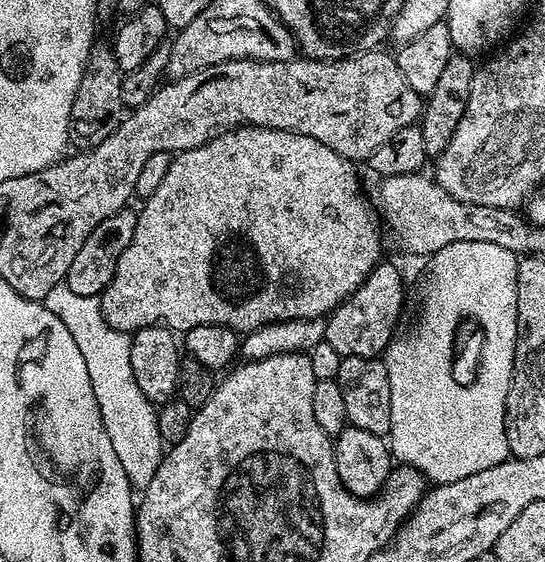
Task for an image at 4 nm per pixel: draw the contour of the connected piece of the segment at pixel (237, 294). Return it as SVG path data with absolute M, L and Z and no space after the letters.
M262 125L229 127L210 137L199 147L182 149L173 157L171 167L167 167L167 176L163 179L163 183L155 187L150 197L144 198L142 205L145 206L140 206L135 223L135 235L131 243L127 243L127 251L119 255L117 266L111 271L111 280L100 294L101 310L107 323L130 335L148 325L160 324L174 331L184 331L204 325L222 325L234 329L238 335L246 335L277 321L324 318L341 302L346 301L382 260L383 225L379 220L378 210L372 204L369 206L365 202L364 195L361 194L361 181L357 178L357 169L358 166L354 162L331 151L331 147L319 143L319 139L311 139L307 135L282 129L268 129Z

